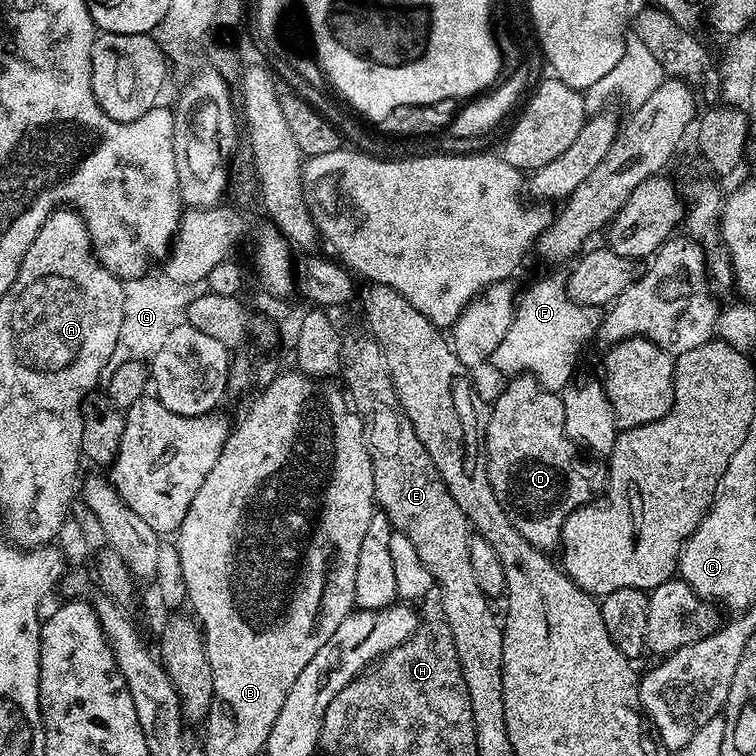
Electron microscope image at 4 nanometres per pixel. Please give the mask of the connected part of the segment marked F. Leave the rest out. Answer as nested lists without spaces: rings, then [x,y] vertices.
[[[540,280],[528,289],[523,289],[515,307],[512,325],[502,338],[501,344],[491,358],[491,363],[503,374],[527,374],[536,379],[541,388],[548,392],[563,393],[573,383],[572,371],[576,368],[576,355],[580,352],[580,344],[597,335],[600,316],[595,307],[580,305],[572,301],[565,292],[565,285],[559,280]]]

